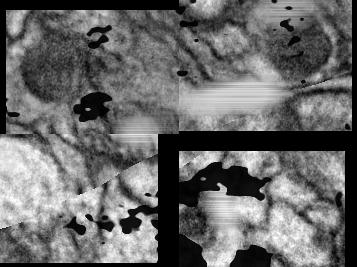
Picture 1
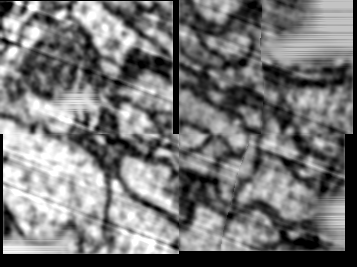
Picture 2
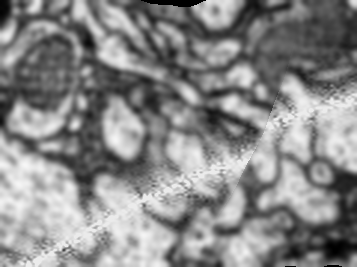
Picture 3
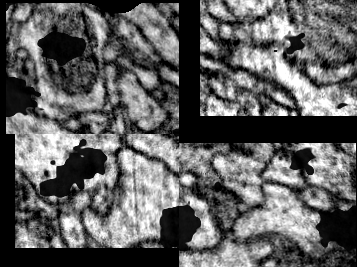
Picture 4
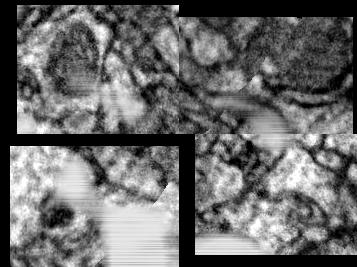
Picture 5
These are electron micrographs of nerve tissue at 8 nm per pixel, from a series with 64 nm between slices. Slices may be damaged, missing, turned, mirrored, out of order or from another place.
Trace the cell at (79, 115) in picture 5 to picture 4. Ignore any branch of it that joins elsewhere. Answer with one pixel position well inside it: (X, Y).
(99, 124)

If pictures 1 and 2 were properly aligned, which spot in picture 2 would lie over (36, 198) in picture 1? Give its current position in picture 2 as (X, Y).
(64, 204)

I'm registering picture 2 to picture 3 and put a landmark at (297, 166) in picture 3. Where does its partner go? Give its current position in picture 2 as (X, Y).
(277, 155)

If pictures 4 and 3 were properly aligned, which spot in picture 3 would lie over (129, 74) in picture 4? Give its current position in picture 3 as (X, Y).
(105, 79)

